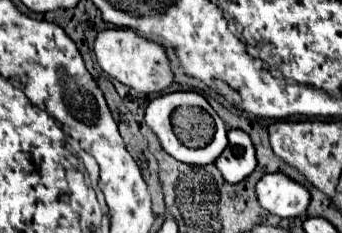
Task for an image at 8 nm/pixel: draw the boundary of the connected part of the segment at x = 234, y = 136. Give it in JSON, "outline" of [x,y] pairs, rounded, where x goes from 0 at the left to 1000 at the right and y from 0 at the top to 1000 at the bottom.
{"outline":[[[670,554],[664,597],[670,597],[670,614],[664,614],[658,648],[635,674],[629,717],[646,734],[658,777],[699,785],[722,751],[734,751],[751,708],[746,639],[740,639],[728,579],[705,554]]]}

